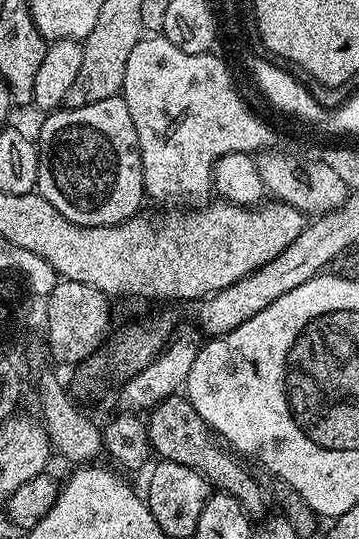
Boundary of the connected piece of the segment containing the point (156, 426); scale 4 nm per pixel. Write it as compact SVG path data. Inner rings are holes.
M174 396L153 407L147 414L147 427L149 449L160 461L183 464L183 468L199 472L199 476L206 478L214 491L239 500L239 504L250 516L266 513L265 490L257 483L256 476L241 463L244 461L232 449L226 448L218 441L207 423L199 416L199 412L195 412L188 397Z

